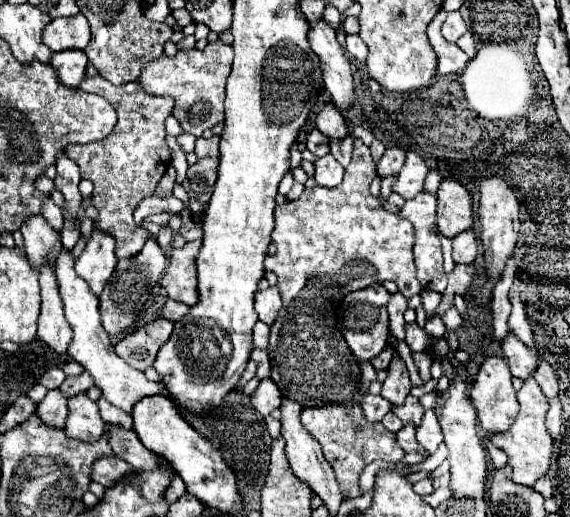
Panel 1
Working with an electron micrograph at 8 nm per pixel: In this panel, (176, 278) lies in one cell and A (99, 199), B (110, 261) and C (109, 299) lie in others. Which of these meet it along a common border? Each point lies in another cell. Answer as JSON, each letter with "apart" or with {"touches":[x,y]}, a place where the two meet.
{"A":"apart","B":"apart","C":{"touches":[162,275]}}

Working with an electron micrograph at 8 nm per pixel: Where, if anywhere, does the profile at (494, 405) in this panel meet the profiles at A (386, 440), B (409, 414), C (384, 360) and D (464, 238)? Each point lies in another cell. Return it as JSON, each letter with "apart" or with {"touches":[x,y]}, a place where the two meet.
{"A":"apart","B":"apart","C":"apart","D":"apart"}

